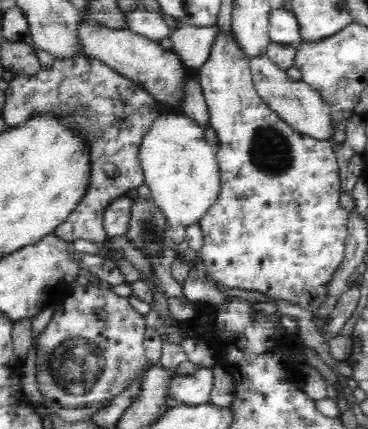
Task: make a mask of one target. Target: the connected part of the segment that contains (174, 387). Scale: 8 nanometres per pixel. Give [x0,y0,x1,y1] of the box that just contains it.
[166,368,213,406]

